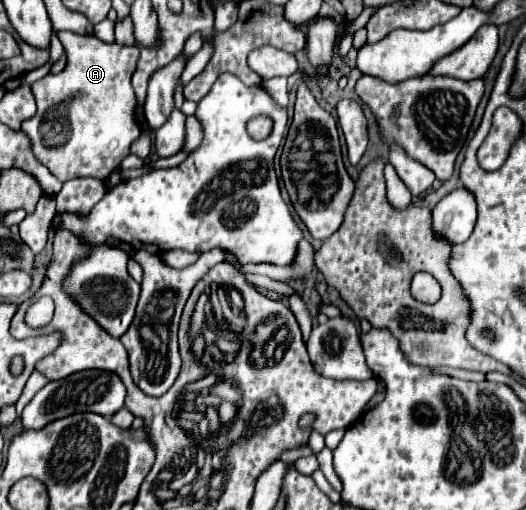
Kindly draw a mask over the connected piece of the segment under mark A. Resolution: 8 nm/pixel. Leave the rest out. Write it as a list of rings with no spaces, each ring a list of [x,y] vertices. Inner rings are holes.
[[[59,32],[59,38],[67,52],[67,66],[61,74],[49,74],[31,86],[37,100],[37,114],[23,122],[21,132],[27,134],[29,142],[33,144],[35,158],[45,164],[61,182],[85,176],[105,180],[129,154],[131,142],[141,136],[135,114],[135,92],[131,88],[131,76],[139,60],[139,48],[121,46],[117,42],[105,44],[97,36],[83,36],[75,32]]]

